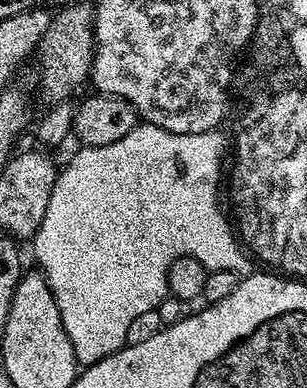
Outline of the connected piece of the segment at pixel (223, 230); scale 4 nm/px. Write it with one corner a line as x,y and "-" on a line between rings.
139,124
134,130
127,132
127,136
123,136
123,140
115,140
115,144
86,146
78,149
78,154
66,166
60,167
57,175
57,187
51,192
51,200
47,204
47,216
43,216
43,224
39,224
37,233
31,239
31,245
33,245
33,254
37,257
36,269
45,275
47,284
55,296
55,304
59,304
59,316
63,320
63,328
75,348
75,356
82,367
90,366
107,356
111,356
130,341
129,329
136,324
142,314
152,315
158,307
158,300
169,294
167,272
177,258
191,256
207,268
231,268
239,276
250,273
250,259
248,257
241,258
241,250
243,254
242,243
235,240
234,227
231,225
226,211
224,214
220,204
217,203
217,185
220,182
222,185
223,182
221,157
225,154
225,146
227,154
226,135
224,138
217,130
208,130
202,134
172,134
158,126

